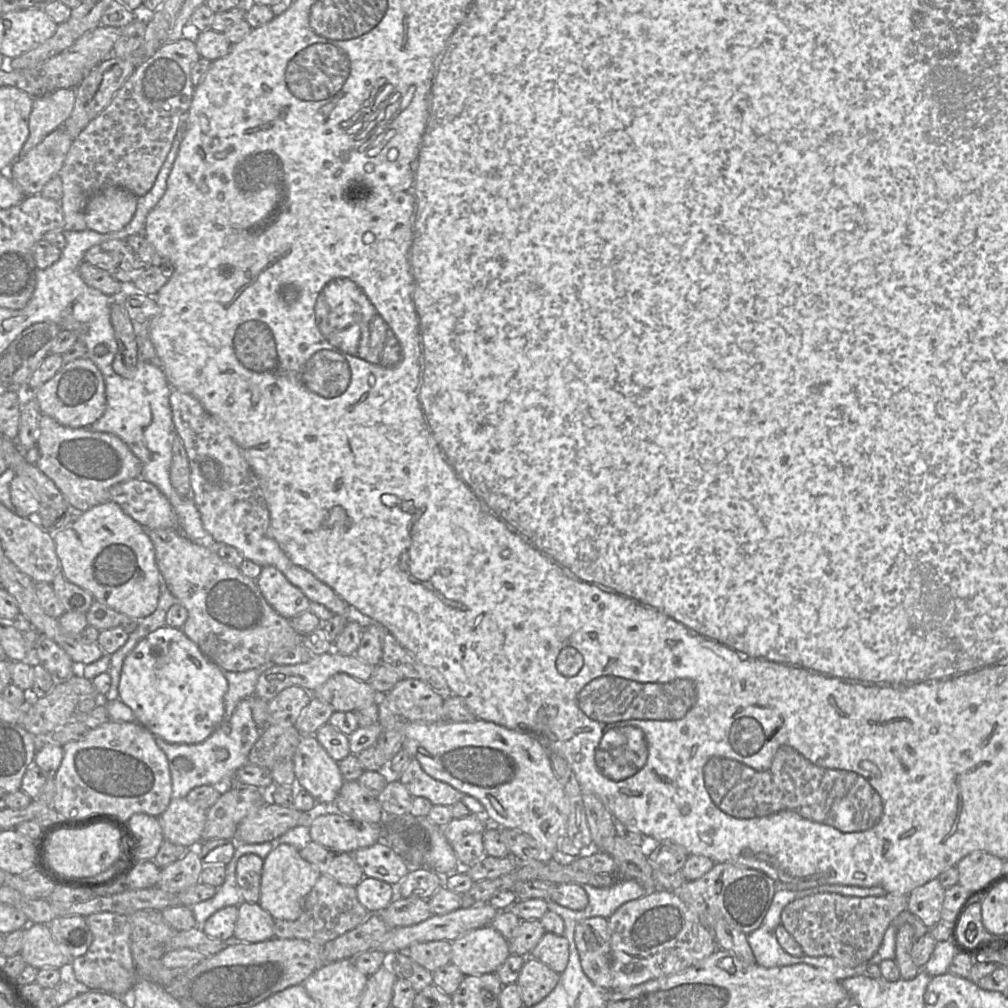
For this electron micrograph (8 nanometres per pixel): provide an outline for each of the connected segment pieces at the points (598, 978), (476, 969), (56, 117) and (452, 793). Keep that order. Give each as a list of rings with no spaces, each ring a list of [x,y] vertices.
[[[597,916],[579,922],[575,928],[575,943],[585,975],[598,988],[611,990],[608,919]]]
[[[491,925],[471,930],[452,941],[451,963],[464,976],[495,973],[510,955],[508,940]]]
[[[73,88],[58,89],[34,98],[29,117],[29,137],[21,149],[19,158],[65,123],[73,111],[75,99],[76,89]]]
[[[410,758],[409,762],[405,766],[404,770],[401,772],[399,776],[391,776],[398,777],[399,781],[406,787],[409,793],[413,797],[424,797],[428,799],[433,805],[442,805],[442,806],[452,806],[456,802],[460,801],[463,797],[463,793],[449,785],[448,783],[439,781],[428,775],[421,767],[420,763],[416,758]]]

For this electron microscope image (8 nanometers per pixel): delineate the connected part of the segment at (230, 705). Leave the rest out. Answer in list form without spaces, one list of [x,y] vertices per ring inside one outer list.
[[[269,661],[257,668],[244,672],[230,672],[222,670],[228,682],[228,690],[224,696],[225,714],[219,727],[229,724],[232,714],[240,701],[255,694],[256,685],[260,675],[275,664]]]

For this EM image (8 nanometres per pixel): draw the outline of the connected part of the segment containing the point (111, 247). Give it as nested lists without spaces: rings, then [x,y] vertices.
[[[123,240],[97,244],[85,253],[84,260],[108,272],[119,282],[134,282],[146,269],[143,262]]]

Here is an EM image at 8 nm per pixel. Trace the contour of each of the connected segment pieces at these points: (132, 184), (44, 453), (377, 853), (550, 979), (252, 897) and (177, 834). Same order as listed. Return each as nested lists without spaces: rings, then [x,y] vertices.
[[[188,37],[161,46],[155,54],[143,62],[122,87],[115,93],[111,103],[83,129],[73,141],[59,172],[63,185],[60,200],[64,214],[63,230],[87,230],[85,207],[89,198],[107,187],[122,187],[138,198],[153,186],[156,176],[171,148],[181,117],[186,117],[192,103],[195,86],[191,69],[200,59],[196,44]]]
[[[42,414],[36,447],[40,454],[36,467],[54,482],[68,505],[76,512],[87,511],[108,501],[111,486],[140,478],[140,460],[114,434],[66,427]]]
[[[382,840],[355,851],[353,856],[366,877],[389,884],[401,882],[410,871],[404,859]]]
[[[526,957],[516,984],[525,1007],[531,1007],[547,997],[556,987],[560,974],[541,961]]]
[[[256,854],[241,856],[236,866],[236,878],[242,901],[259,903],[264,860]]]
[[[186,798],[172,799],[158,817],[164,839],[186,848],[197,848],[202,842],[206,811],[191,804]]]

